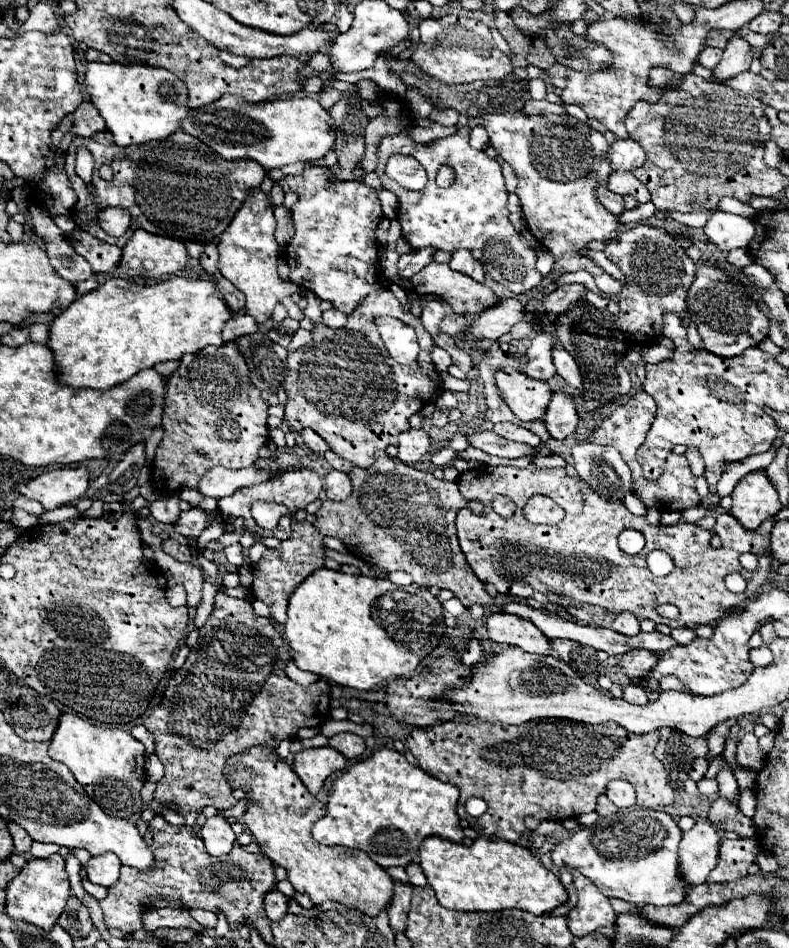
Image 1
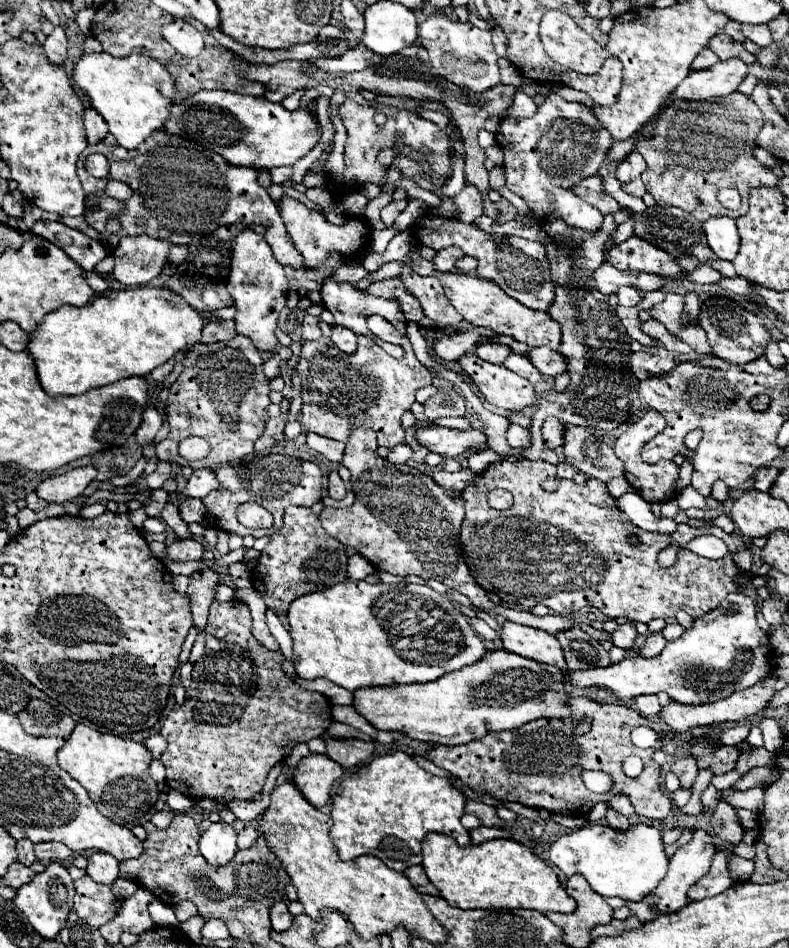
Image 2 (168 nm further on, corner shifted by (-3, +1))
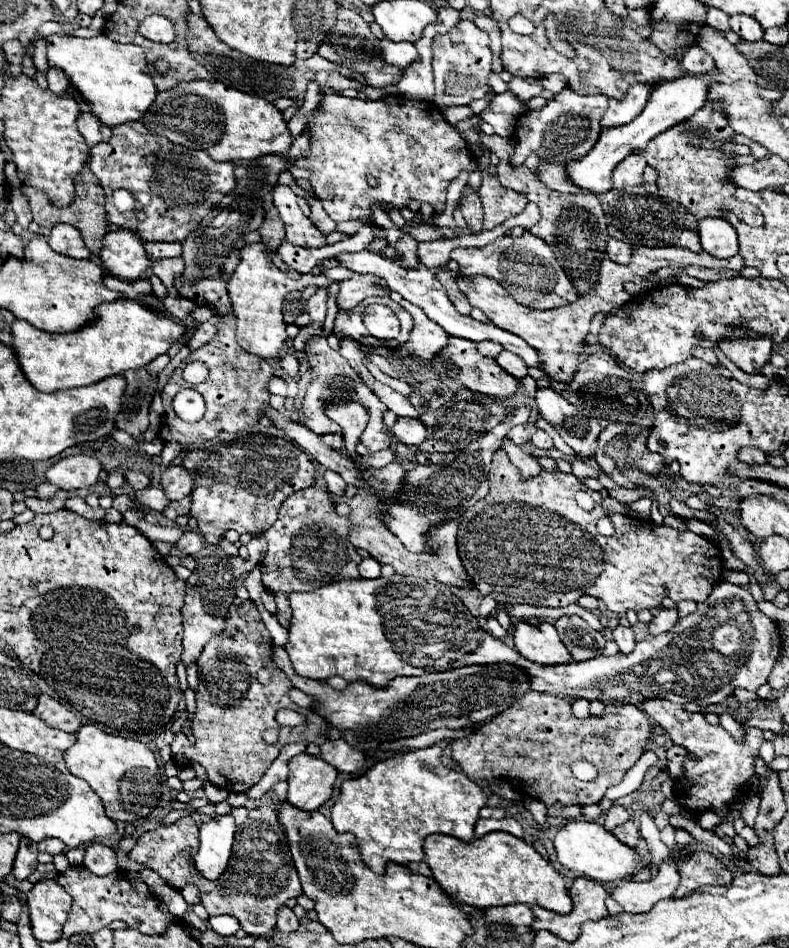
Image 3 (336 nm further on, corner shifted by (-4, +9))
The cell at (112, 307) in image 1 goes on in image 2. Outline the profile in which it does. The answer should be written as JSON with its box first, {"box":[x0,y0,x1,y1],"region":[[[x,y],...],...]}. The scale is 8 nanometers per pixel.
{"box":[28,288,220,396],"region":[[[126,288],[126,290],[108,290],[104,294],[96,294],[92,302],[86,306],[70,306],[64,304],[62,308],[44,316],[38,330],[30,336],[28,352],[34,356],[38,378],[42,388],[50,396],[58,394],[84,394],[92,388],[108,386],[122,378],[130,376],[146,376],[156,366],[170,360],[176,352],[182,352],[202,338],[202,326],[208,322],[220,322],[216,316],[202,316],[200,310],[192,308],[178,292],[168,288]]]}

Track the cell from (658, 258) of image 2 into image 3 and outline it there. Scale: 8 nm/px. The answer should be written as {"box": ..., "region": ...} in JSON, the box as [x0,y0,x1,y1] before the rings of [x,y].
{"box":[605,238,633,264],"region":[[[609,238],[605,252],[607,252],[609,260],[613,260],[613,262],[617,262],[617,264],[625,264],[625,262],[629,262],[633,250],[631,250],[631,246],[627,246],[625,242],[615,240],[615,238]]]}

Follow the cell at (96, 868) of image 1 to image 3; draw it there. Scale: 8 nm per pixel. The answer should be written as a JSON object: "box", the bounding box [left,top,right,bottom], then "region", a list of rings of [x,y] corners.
{"box":[83,842,117,876],"region":[[[93,842],[87,846],[85,850],[85,858],[83,864],[97,876],[105,876],[111,874],[113,870],[117,870],[117,854],[113,848],[101,844],[101,842]]]}

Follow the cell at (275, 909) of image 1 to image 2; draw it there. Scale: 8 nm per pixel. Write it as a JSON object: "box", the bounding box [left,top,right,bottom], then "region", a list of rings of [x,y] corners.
{"box":[270,902,292,932],"region":[[[274,902],[272,908],[270,908],[270,920],[272,920],[272,928],[276,932],[284,932],[292,926],[292,914],[286,906],[286,902]]]}

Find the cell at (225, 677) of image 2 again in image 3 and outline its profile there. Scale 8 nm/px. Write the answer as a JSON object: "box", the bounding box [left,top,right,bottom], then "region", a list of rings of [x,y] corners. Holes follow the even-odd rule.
{"box":[171,600,327,792],"region":[[[239,600],[231,606],[229,610],[229,618],[227,618],[227,632],[221,634],[221,638],[213,638],[205,650],[201,652],[201,658],[197,660],[197,670],[199,670],[199,690],[197,690],[197,712],[195,712],[195,720],[191,724],[191,730],[195,734],[195,744],[191,744],[183,732],[175,734],[175,740],[171,744],[173,750],[173,760],[179,766],[189,766],[193,762],[199,762],[209,776],[209,782],[225,788],[229,792],[247,792],[251,786],[255,786],[259,782],[259,778],[267,772],[267,768],[271,766],[271,762],[279,756],[279,750],[289,744],[289,742],[313,742],[313,744],[323,744],[327,740],[327,722],[319,716],[311,716],[309,710],[297,708],[291,698],[289,698],[289,690],[293,688],[291,680],[285,676],[285,672],[281,668],[275,666],[275,662],[271,660],[271,636],[255,608],[255,604],[251,600]],[[261,668],[267,668],[271,672],[271,684],[269,686],[261,686],[257,682],[257,672]],[[281,708],[291,708],[297,710],[305,716],[305,724],[295,726],[295,728],[287,728],[283,726],[279,730],[279,742],[269,746],[263,742],[261,734],[267,728],[275,726],[275,714]]]}

